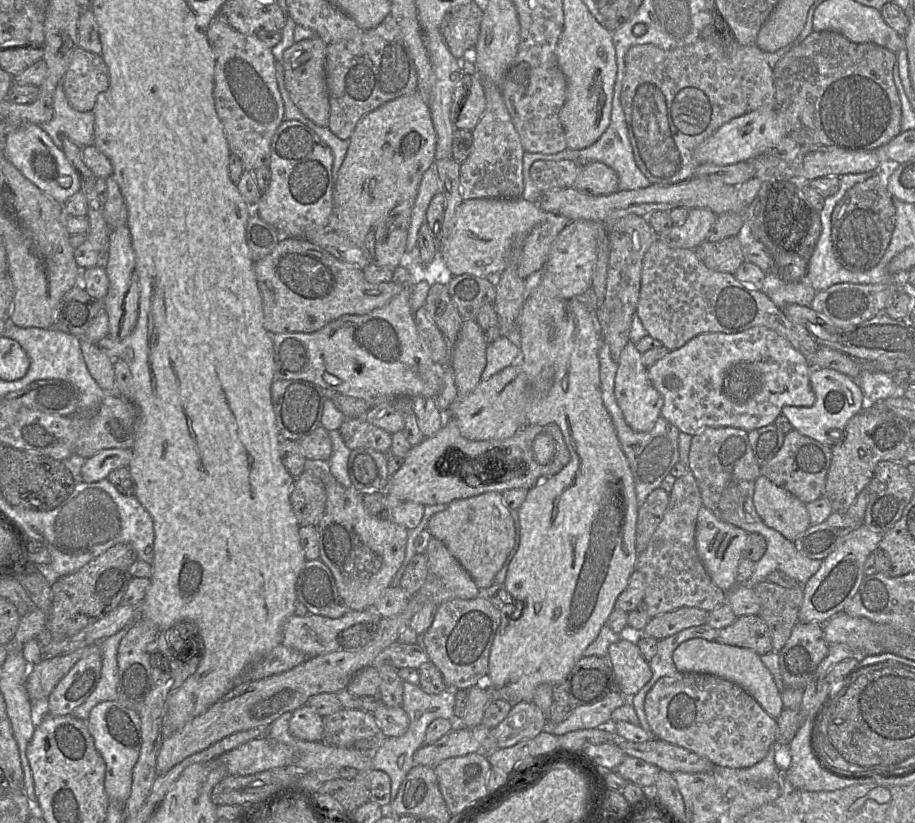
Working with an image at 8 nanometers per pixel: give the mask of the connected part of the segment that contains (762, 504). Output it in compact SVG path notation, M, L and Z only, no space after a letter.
M763 475L754 481L753 503L763 522L792 542L811 525L806 505Z

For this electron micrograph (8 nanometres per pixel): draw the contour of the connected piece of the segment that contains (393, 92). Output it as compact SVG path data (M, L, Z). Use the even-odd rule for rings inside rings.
M389 14L376 27L350 40L327 45L326 85L330 116L328 128L340 139L349 139L362 117L401 96L418 92L414 61L397 21Z

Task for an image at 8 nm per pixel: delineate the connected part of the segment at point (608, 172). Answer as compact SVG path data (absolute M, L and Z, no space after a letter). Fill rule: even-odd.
M589 162L581 165L573 187L590 195L611 194L618 191L618 175L602 162Z

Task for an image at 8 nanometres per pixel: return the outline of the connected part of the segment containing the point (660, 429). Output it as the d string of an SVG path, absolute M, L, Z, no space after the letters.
M605 341L598 352L598 358L600 364L600 382L603 403L612 419L620 446L627 457L634 477L637 502L638 505L641 505L653 490L661 486L662 480L679 461L678 437L680 430L661 415L658 417L654 427L650 431L637 432L630 428L624 419L614 394L615 376L618 363L612 358L610 347Z

